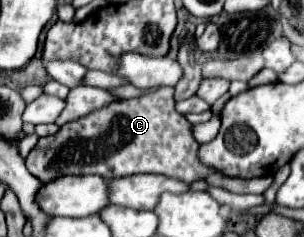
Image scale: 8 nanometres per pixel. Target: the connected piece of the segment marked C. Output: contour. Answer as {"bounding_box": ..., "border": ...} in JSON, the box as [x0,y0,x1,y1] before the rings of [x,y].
{"bounding_box":[27,94,213,184],"border":[[[145,94],[131,102],[113,102],[87,118],[65,124],[55,136],[41,138],[27,156],[27,170],[41,182],[51,182],[67,174],[97,174],[113,180],[153,172],[189,184],[213,172],[199,162],[197,148],[191,124],[175,110],[173,94]]]}

